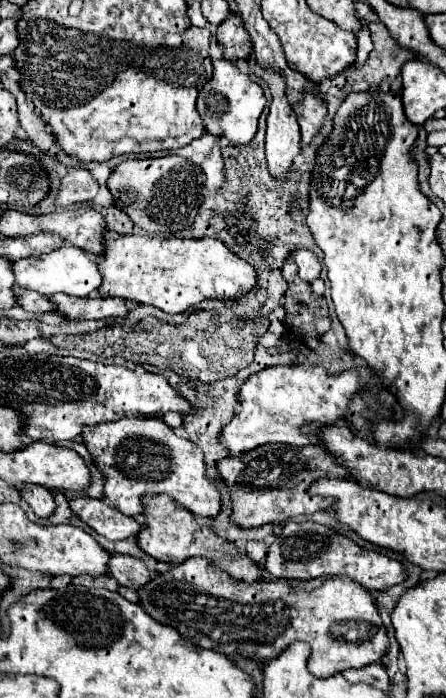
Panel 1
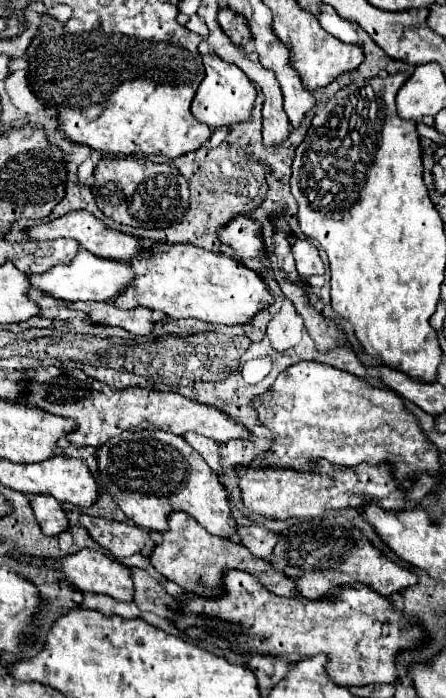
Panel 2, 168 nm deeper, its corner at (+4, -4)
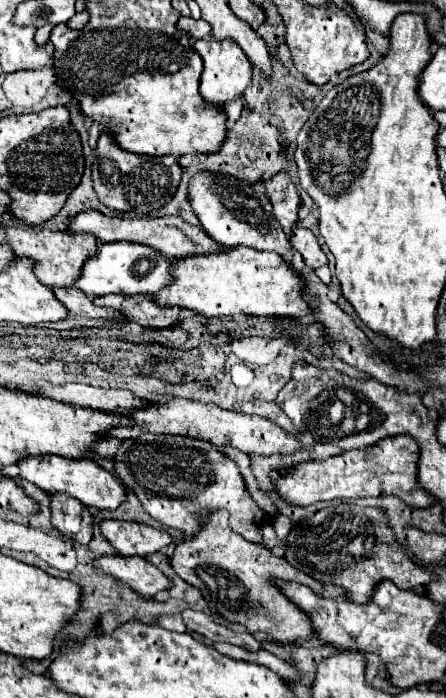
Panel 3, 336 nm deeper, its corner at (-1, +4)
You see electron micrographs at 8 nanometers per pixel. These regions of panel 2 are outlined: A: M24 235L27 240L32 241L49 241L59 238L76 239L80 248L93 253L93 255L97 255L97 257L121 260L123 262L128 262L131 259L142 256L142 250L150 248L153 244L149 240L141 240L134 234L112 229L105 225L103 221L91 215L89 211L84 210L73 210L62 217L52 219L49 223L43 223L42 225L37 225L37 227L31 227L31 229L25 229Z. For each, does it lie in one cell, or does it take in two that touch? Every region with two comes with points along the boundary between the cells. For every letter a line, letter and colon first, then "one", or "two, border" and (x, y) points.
A: one

